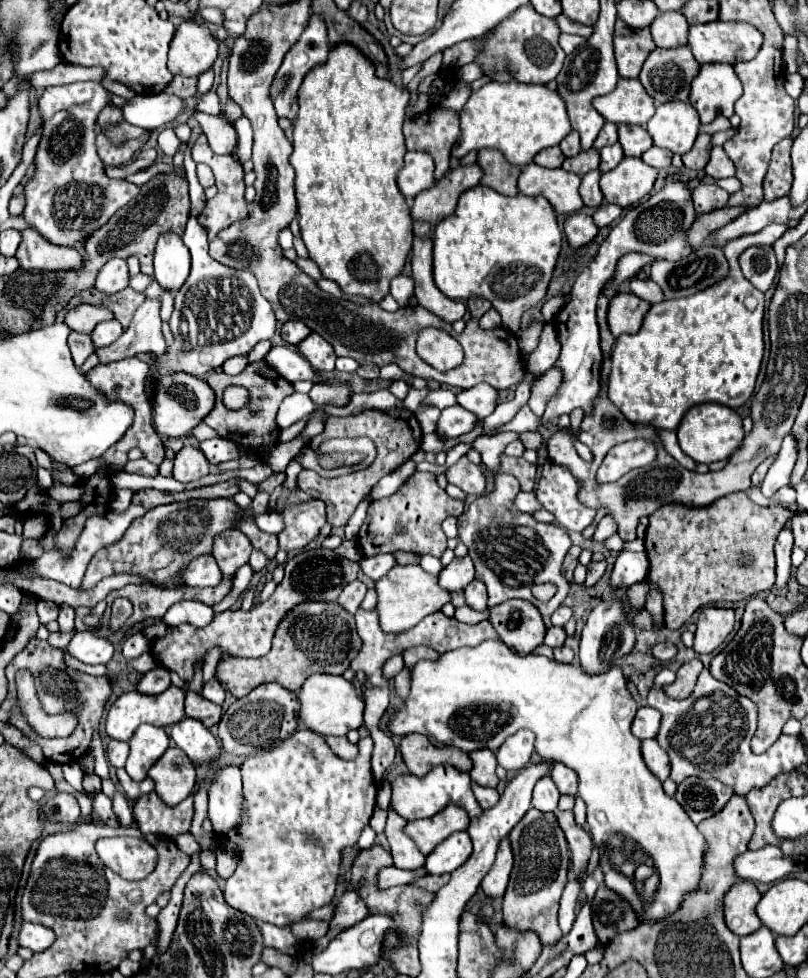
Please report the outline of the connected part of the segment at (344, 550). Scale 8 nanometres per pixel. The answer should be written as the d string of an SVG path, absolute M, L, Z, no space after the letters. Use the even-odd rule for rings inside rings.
M344 540L342 546L334 550L338 556L344 556L344 558L348 558L348 560L352 561L360 561L362 558L362 552L358 547L358 543L356 540Z

